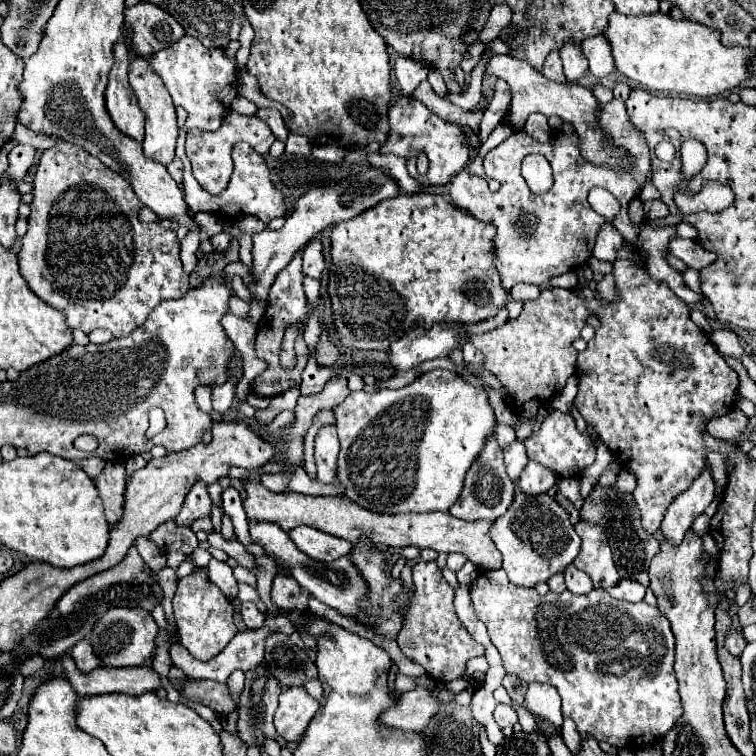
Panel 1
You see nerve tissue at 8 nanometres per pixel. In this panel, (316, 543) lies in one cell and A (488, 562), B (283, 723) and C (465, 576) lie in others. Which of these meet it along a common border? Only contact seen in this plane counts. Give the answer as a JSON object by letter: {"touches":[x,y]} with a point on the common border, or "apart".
{"A":{"touches":[323,532]},"B":"apart","C":"apart"}

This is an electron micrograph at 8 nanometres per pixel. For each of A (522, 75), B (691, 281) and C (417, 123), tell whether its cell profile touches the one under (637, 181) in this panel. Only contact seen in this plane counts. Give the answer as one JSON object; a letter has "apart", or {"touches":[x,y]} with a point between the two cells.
{"A":{"touches":[606,141]},"B":{"touches":[688,286]},"C":{"touches":[456,174]}}

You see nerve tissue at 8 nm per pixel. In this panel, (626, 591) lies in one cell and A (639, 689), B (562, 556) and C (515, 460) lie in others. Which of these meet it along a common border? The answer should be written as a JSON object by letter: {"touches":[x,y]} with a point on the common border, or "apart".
{"A":{"touches":[622,599]},"B":"apart","C":"apart"}

